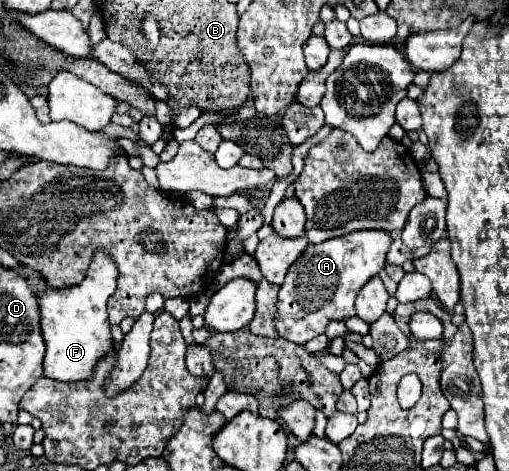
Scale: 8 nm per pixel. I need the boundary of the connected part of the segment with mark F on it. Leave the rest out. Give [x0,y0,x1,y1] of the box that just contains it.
[40,249,116,383]

